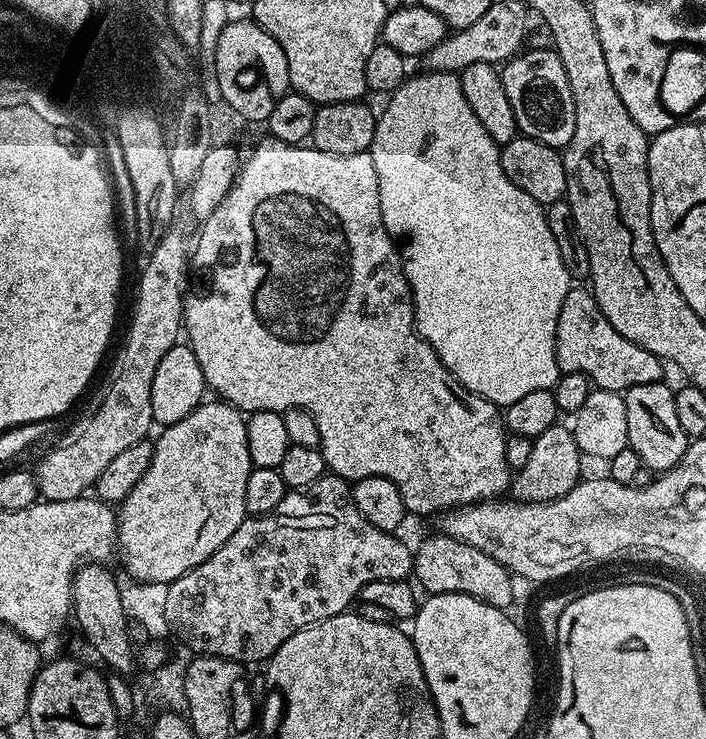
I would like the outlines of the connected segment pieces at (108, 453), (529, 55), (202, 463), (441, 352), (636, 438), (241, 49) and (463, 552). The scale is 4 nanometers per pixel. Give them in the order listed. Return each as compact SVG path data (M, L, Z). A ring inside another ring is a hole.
M169 228L149 251L153 252L140 276L128 337L112 364L112 381L104 401L93 410L92 416L78 421L61 438L60 445L50 449L34 468L36 486L44 500L72 500L85 495L95 485L98 474L106 470L106 465L122 454L122 450L144 440L149 435L148 427L153 427L150 386L154 386L154 370L158 370L158 362L162 362L166 350L181 339L184 298L190 284L190 240L178 228Z
M548 46L528 51L513 56L499 69L506 98L510 98L510 110L514 110L516 131L546 146L563 150L570 138L574 138L574 94L570 94L562 58Z
M201 402L193 412L186 414L186 418L182 418L182 422L167 425L161 431L164 433L158 438L155 437L150 470L146 470L146 474L142 474L142 482L138 482L138 486L134 486L134 490L130 490L128 497L120 501L118 505L118 515L116 517L118 560L120 556L125 570L132 575L130 577L133 581L142 584L160 583L169 585L173 580L182 578L182 574L186 574L190 570L194 570L194 566L206 562L206 558L210 558L210 554L214 554L214 550L221 548L226 542L226 538L230 538L230 534L234 534L234 530L238 530L240 523L246 519L246 478L250 478L253 470L250 462L250 446L246 446L246 426L248 422L245 413L234 407L233 404L227 402L208 403Z
M421 71L421 76L409 75L404 83L387 97L388 109L379 113L372 147L374 170L378 170L378 198L382 210L382 222L393 240L398 242L400 260L412 291L412 309L416 315L416 331L420 337L440 356L440 361L454 374L454 378L466 390L486 398L497 406L518 402L525 394L534 390L552 390L562 373L556 361L556 331L566 294L573 287L574 277L566 270L562 254L558 254L558 242L550 234L545 209L530 194L518 190L502 170L501 145L495 144L486 134L486 126L478 122L478 114L470 110L466 94L462 94L462 82L454 72Z
M664 382L658 384L643 384L642 386L634 386L633 388L629 388L627 392L623 393L626 406L627 433L629 435L629 438L626 441L627 447L632 448L634 450L634 454L638 454L638 458L642 458L642 462L646 462L646 466L654 474L669 472L671 468L680 461L682 454L686 454L686 450L688 449L690 443L690 438L686 434L686 430L682 430L682 425L678 423L678 413L676 413L674 410L674 398L676 397L676 393L671 387L668 389L666 385L667 383Z
M245 18L245 20L229 19L227 26L222 30L222 38L218 38L214 59L216 59L214 71L218 78L221 101L226 103L232 101L234 76L236 76L236 84L246 86L242 90L242 100L233 108L238 110L238 113L244 116L248 122L253 122L253 120L267 121L270 110L274 110L277 102L290 91L288 80L256 80L256 84L254 84L256 62L286 62L286 54L282 54L282 46L278 46L278 42L274 42L274 38L270 38L270 34L266 34L266 30L262 30L262 26L258 26L256 21L251 18ZM256 88L264 90L266 94L254 94Z
M443 534L428 536L420 545L415 545L412 558L412 571L415 583L421 589L424 587L426 590L425 593L434 596L438 594L466 594L467 596L473 596L475 600L483 600L484 603L495 608L511 609L513 573L509 572L507 568L503 568L494 558L490 558L490 554L486 554L466 542L458 542L452 536Z

